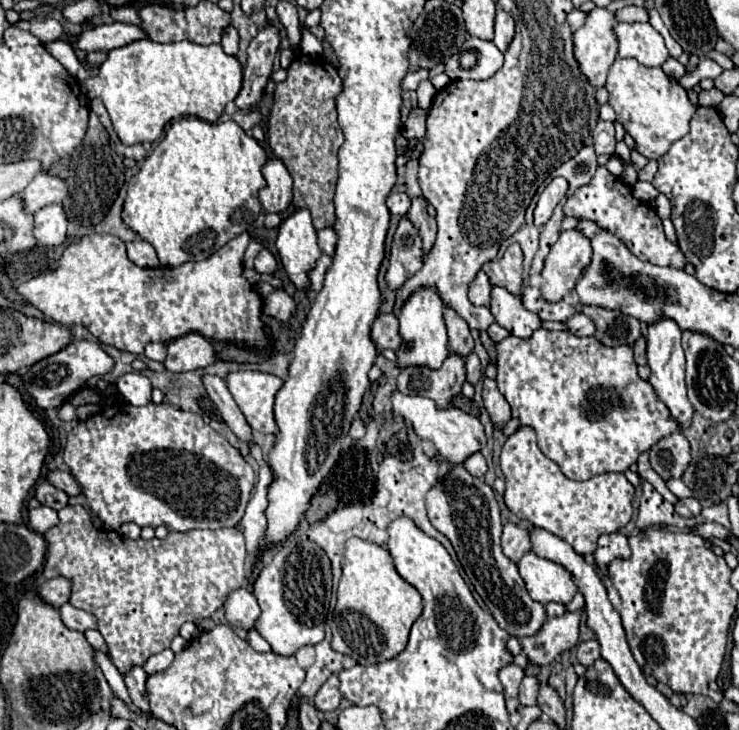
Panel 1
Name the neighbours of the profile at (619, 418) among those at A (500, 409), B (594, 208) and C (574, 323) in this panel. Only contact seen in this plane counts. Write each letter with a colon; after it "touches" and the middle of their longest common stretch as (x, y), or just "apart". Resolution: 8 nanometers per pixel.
A: touches (504, 397)
B: apart
C: touches (578, 335)

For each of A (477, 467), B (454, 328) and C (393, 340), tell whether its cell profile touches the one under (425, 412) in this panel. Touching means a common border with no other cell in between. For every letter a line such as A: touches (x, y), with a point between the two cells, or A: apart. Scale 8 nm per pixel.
A: touches (471, 456)
B: apart
C: apart

